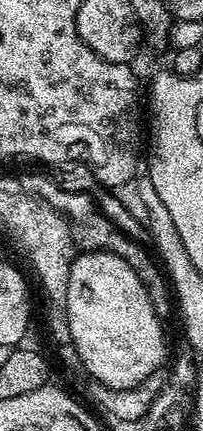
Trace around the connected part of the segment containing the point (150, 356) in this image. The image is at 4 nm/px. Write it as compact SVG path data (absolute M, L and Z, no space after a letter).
M88 251L79 253L70 265L68 284L64 291L66 311L64 317L70 329L70 342L74 347L77 361L94 377L100 386L113 390L130 390L139 386L148 376L159 373L162 361L168 358L166 338L162 335L162 322L159 311L155 310L147 286L129 264L108 251Z

